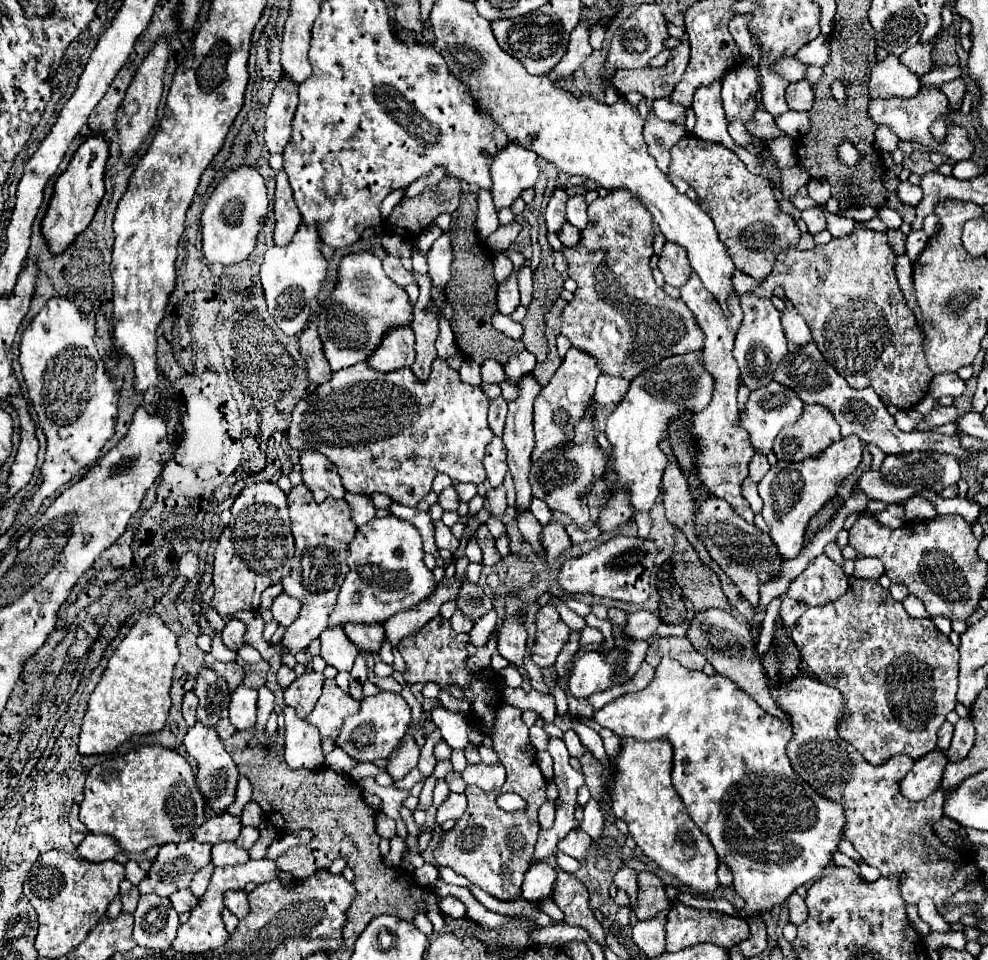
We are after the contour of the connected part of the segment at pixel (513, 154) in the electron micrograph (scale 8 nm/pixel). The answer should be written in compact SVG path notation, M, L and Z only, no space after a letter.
M509 143L507 149L499 151L491 165L493 179L493 203L495 209L511 207L523 189L535 185L539 177L537 153L523 149L521 145Z

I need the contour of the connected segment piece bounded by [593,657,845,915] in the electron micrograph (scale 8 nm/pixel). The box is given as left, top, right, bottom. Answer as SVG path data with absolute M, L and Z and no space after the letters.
M663 657L659 667L655 669L655 677L649 683L649 687L645 687L643 691L637 693L627 693L623 697L617 697L615 701L611 701L609 705L605 705L601 711L595 711L593 721L597 721L601 727L611 729L615 735L619 735L621 739L637 739L637 741L653 741L653 739L667 739L673 747L673 787L677 791L677 795L681 797L681 801L685 803L685 809L689 813L689 817L695 821L695 825L709 837L717 857L721 863L725 863L733 875L733 887L735 891L743 897L745 901L745 915L753 915L753 913L765 913L777 905L781 905L791 893L795 893L795 889L799 889L801 885L805 885L811 879L819 877L819 871L831 861L831 853L837 851L837 843L839 837L843 835L843 825L845 825L845 813L843 807L839 803L833 803L825 797L821 797L819 793L815 793L811 789L811 785L807 785L807 781L803 781L791 767L789 757L785 753L787 743L793 737L791 731L791 723L789 721L781 721L775 715L769 715L767 711L763 711L757 701L753 701L741 687L737 687L731 679L715 673L715 675L705 675L703 671L693 671L687 669L683 665L679 665L679 661Z

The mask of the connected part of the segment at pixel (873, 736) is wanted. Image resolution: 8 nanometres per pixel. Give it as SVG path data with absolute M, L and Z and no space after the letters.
M857 579L835 603L807 609L789 631L789 637L799 647L803 661L817 679L843 693L847 715L839 725L839 735L853 743L871 765L881 765L899 753L919 759L937 747L939 727L945 723L947 713L957 705L959 651L929 617L909 617L903 603L893 599L879 581Z

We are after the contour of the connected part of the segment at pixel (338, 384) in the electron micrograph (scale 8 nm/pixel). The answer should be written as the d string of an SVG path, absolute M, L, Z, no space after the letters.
M441 357L435 359L433 363L433 371L431 371L431 377L427 381L419 381L415 379L415 375L411 373L411 369L401 369L399 373L375 373L373 369L367 369L367 363L361 361L361 363L355 363L347 369L341 369L341 371L335 371L333 373L333 379L319 385L315 395L311 395L309 401L299 401L293 409L293 419L291 419L291 425L289 425L289 431L287 431L287 439L289 439L289 445L297 451L307 451L307 449L317 449L321 451L333 465L337 465L339 469L339 475L343 479L343 485L349 493L363 493L363 495L369 495L373 491L379 491L379 493L385 493L389 495L393 501L401 503L401 505L407 505L407 507L417 507L419 501L431 491L431 481L437 473L447 473L451 479L455 481L467 481L467 483L483 483L485 481L485 469L483 469L483 455L485 455L485 447L487 443L493 439L493 433L487 425L487 409L489 409L489 397L483 393L481 385L471 385L471 383L463 383L461 377L459 377L459 371L457 369L451 369Z

